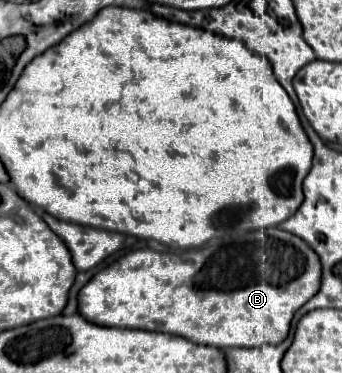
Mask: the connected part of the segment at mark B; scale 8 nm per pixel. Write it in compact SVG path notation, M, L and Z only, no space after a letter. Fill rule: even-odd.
M277 227L275 237L269 237L265 231L249 231L233 243L217 245L217 249L207 245L183 253L159 253L153 249L131 251L99 271L79 291L79 313L91 323L103 327L161 331L221 349L259 347L265 343L277 345L285 341L295 311L319 291L321 275L319 255L315 255L315 251L301 237Z

